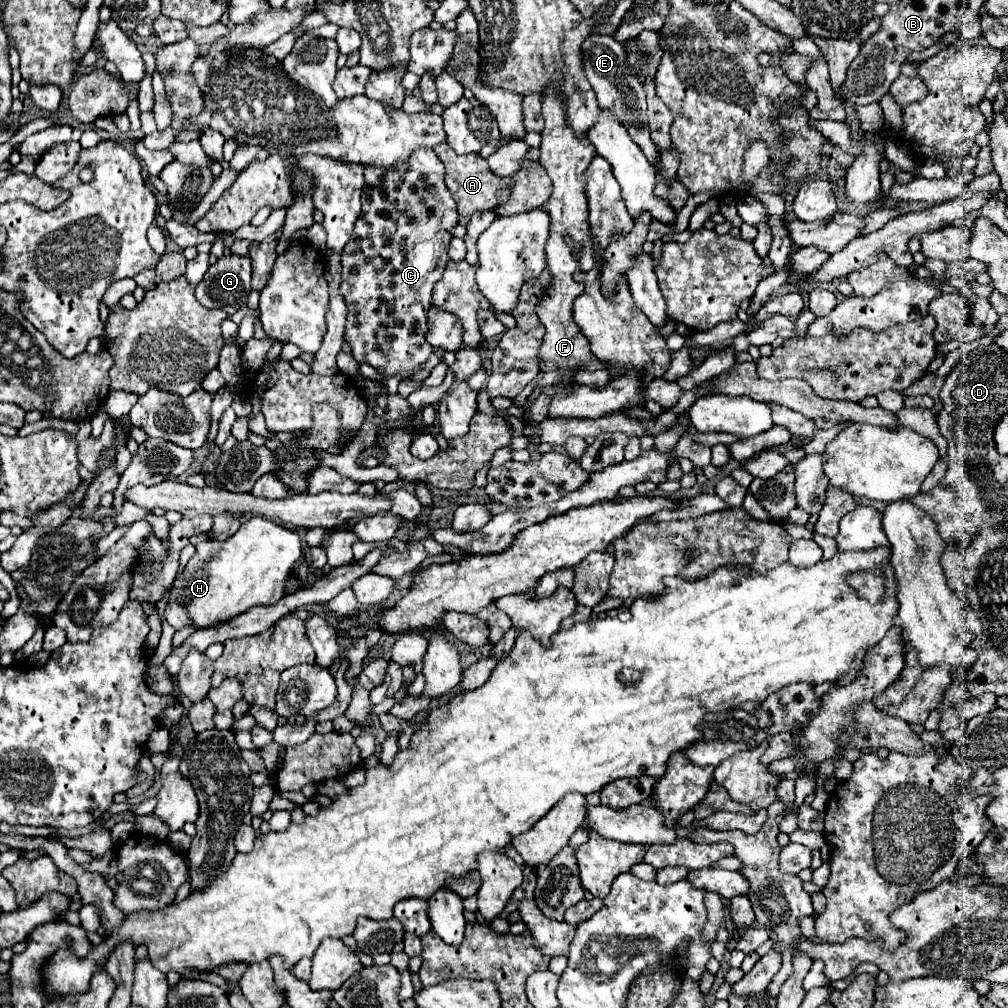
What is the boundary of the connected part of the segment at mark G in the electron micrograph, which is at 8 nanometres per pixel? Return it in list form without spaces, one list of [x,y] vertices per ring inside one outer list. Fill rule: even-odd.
[[[222,256],[212,264],[204,280],[196,286],[196,298],[206,308],[220,308],[228,316],[246,306],[250,294],[250,258],[248,256]]]

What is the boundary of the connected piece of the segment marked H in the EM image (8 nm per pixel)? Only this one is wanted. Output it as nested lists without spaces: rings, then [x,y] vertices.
[[[252,516],[228,540],[206,540],[196,546],[196,554],[186,564],[182,576],[174,580],[166,620],[176,630],[190,622],[196,628],[208,628],[252,606],[276,604],[284,596],[286,580],[300,556],[302,544],[296,530],[278,526],[262,516]]]

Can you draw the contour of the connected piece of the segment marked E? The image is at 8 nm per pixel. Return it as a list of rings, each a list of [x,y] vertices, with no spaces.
[[[600,34],[588,36],[588,40],[584,40],[584,46],[582,46],[582,68],[584,68],[584,76],[592,84],[592,90],[596,92],[600,108],[608,108],[614,112],[614,116],[628,128],[630,138],[642,148],[648,162],[654,164],[658,150],[656,150],[654,142],[650,140],[644,86],[640,84],[640,80],[636,76],[626,72],[626,52],[624,52],[622,44],[616,42],[614,36],[600,36]]]

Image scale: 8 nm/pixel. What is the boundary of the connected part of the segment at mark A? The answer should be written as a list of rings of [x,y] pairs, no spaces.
[[[446,142],[438,144],[434,148],[434,152],[444,164],[444,179],[457,204],[458,223],[466,226],[470,216],[472,216],[472,212],[476,212],[476,210],[494,210],[494,206],[496,206],[496,190],[500,188],[500,184],[508,184],[508,180],[496,178],[492,174],[492,170],[488,168],[488,162],[480,154],[458,155],[452,148],[448,148]]]

